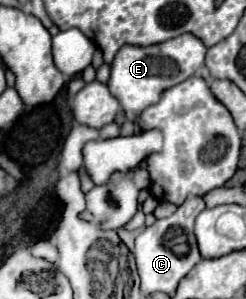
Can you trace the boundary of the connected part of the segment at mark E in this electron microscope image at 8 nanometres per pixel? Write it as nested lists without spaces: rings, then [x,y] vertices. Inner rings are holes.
[[[190,32],[170,38],[166,42],[160,42],[160,44],[152,44],[152,46],[124,44],[116,52],[110,64],[108,90],[120,102],[122,110],[126,112],[126,118],[136,122],[136,118],[142,114],[144,108],[158,102],[162,90],[166,90],[168,86],[180,84],[184,78],[194,76],[196,70],[204,64],[204,56],[206,56],[204,42]]]

